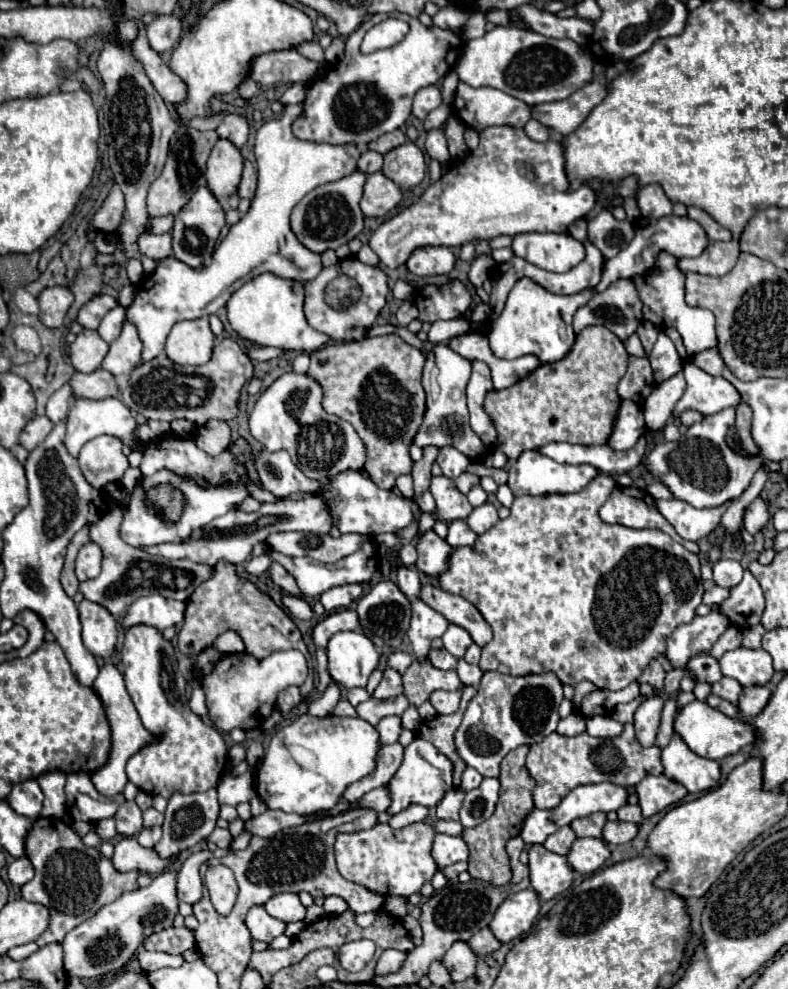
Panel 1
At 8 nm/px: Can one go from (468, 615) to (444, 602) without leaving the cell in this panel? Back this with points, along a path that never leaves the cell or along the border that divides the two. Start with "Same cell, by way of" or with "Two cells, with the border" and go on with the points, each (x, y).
Same cell, by way of (459, 600)

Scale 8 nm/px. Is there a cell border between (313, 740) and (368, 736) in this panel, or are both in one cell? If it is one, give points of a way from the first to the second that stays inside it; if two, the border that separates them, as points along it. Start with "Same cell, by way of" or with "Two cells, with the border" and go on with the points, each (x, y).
Same cell, by way of (339, 750)

